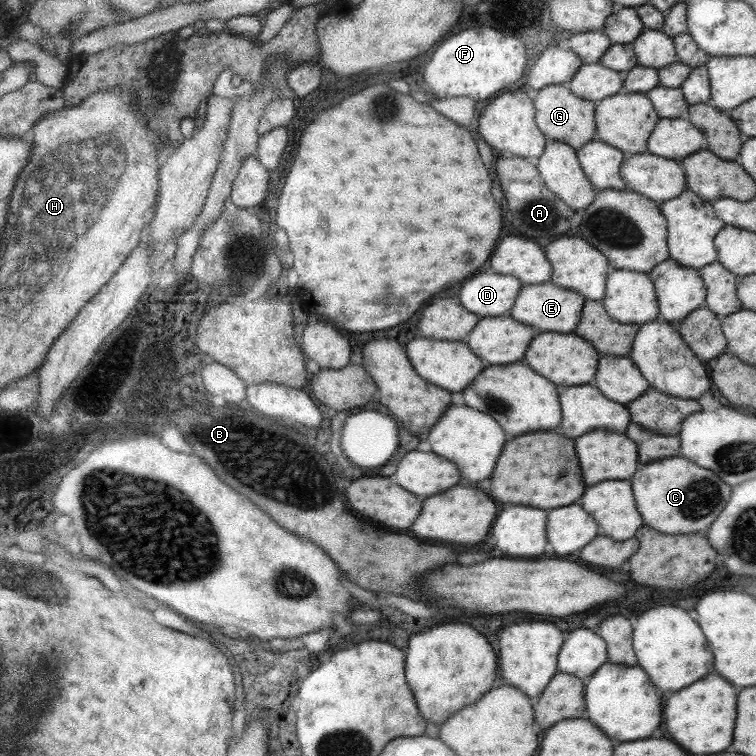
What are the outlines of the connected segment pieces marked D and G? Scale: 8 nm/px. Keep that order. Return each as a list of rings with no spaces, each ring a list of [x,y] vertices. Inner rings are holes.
[[[483,272],[463,284],[459,304],[478,317],[507,315],[521,284],[515,276]]]
[[[547,85],[532,99],[534,121],[547,140],[559,141],[577,150],[595,138],[594,101],[575,96],[566,85]]]

